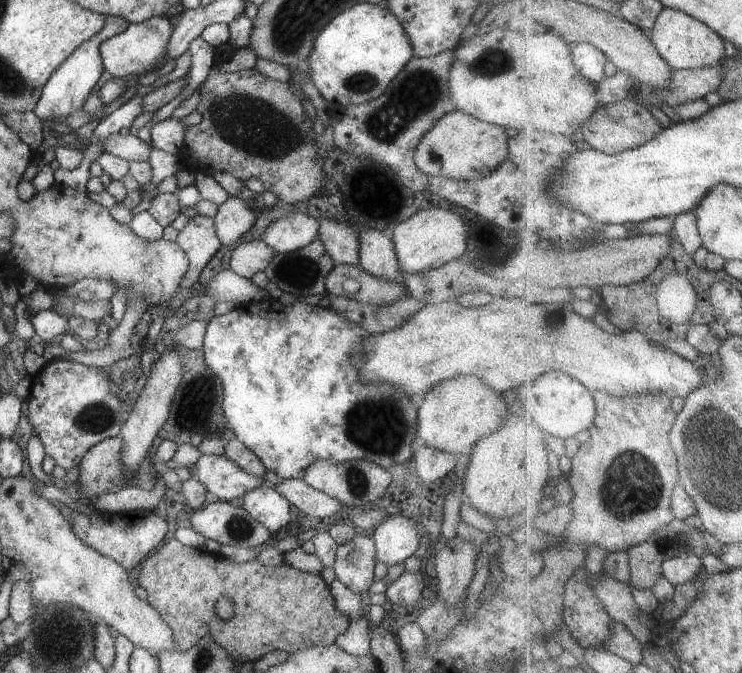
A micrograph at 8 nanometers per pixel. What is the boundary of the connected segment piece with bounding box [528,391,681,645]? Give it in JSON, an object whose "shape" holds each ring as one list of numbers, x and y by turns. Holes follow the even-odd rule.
{"shape":[[593,391,593,396,599,410,597,420,591,428,593,438,591,442,583,444,583,448,579,449,581,452,578,450,573,457,572,470,565,481,572,487,574,493,574,498,569,503,574,513,573,521,569,524,564,536,551,545,543,572,528,582,528,595,534,601,535,610,544,624,545,636,550,645,553,636,563,624,565,584,578,569,589,565,586,554,588,548,596,546,609,553,627,551,631,547,660,538,676,518,671,506,671,494,673,494,675,484,679,484,681,476,679,476,679,460,671,446,671,430,677,420,677,414,671,408,672,399,659,400,661,396,665,398,667,394,657,394,655,400,649,400,645,396,637,400,633,396,611,398,607,392,597,391],[623,454,643,454,647,458,633,458,633,456,623,456]]}

